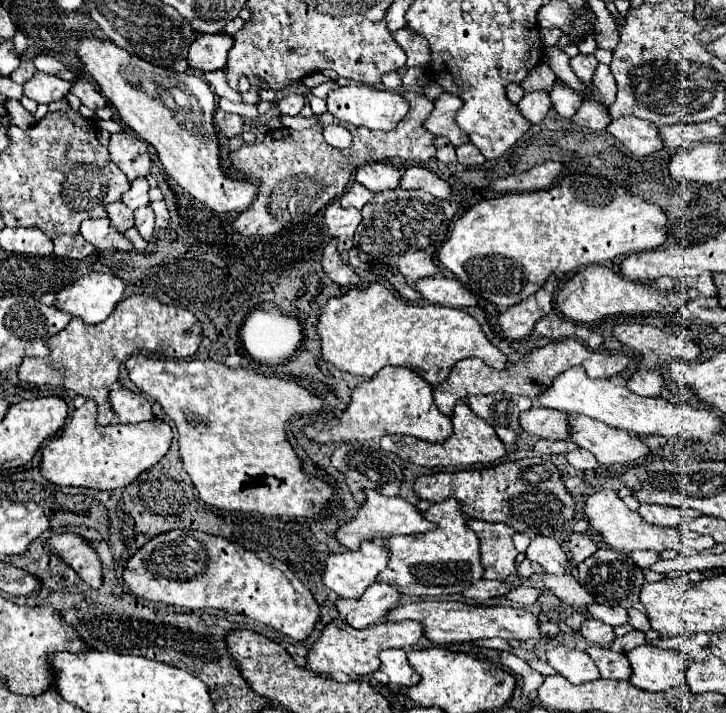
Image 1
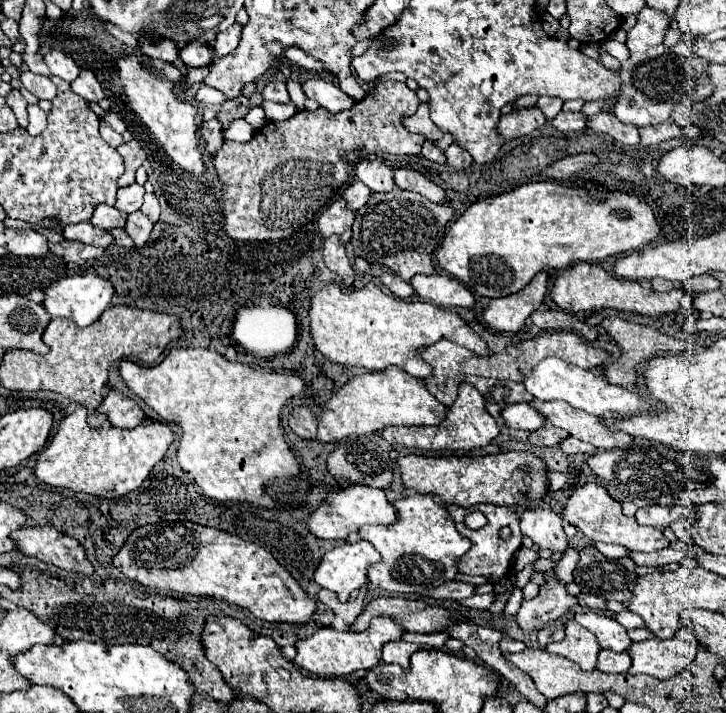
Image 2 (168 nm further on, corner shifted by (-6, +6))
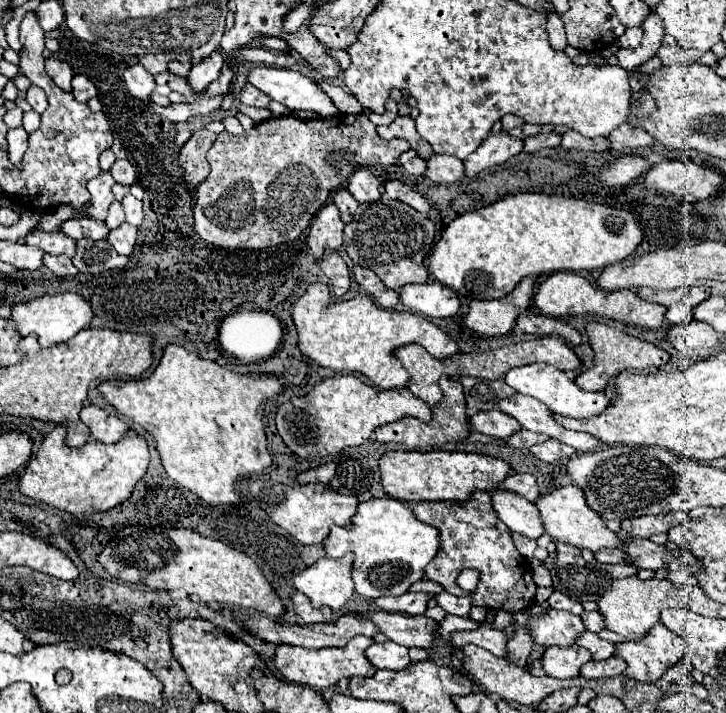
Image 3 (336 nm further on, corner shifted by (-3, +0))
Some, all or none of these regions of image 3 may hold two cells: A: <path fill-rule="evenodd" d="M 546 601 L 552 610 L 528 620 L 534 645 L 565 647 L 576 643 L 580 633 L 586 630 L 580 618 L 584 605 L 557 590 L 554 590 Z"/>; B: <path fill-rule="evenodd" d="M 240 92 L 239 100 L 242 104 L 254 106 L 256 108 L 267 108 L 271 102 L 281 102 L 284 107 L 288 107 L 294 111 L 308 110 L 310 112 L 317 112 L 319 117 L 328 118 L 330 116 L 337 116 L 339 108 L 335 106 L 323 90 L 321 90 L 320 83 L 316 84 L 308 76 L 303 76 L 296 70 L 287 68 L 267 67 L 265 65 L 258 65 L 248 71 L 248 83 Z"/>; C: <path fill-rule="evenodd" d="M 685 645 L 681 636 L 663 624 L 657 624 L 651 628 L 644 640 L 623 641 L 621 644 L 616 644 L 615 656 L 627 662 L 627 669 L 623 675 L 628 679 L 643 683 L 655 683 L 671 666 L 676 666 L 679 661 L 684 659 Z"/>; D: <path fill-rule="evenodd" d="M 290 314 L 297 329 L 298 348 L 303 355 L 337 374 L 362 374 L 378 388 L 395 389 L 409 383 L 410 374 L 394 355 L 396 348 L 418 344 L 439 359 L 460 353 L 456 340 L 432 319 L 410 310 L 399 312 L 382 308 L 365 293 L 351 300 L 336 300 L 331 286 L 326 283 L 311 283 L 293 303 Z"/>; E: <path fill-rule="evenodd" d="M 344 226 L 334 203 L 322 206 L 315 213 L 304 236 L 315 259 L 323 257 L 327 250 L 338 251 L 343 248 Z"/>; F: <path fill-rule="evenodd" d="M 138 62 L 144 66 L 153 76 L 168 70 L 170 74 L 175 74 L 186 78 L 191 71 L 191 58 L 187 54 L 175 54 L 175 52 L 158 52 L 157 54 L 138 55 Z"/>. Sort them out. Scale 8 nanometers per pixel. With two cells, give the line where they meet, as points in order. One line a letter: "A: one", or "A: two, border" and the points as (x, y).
A: two, border (552, 610), (568, 610), (579, 616)
B: two, border (248, 83), (252, 83), (273, 100)
C: one
D: one
E: one
F: two, border (189, 62), (172, 59), (167, 65), (168, 69)

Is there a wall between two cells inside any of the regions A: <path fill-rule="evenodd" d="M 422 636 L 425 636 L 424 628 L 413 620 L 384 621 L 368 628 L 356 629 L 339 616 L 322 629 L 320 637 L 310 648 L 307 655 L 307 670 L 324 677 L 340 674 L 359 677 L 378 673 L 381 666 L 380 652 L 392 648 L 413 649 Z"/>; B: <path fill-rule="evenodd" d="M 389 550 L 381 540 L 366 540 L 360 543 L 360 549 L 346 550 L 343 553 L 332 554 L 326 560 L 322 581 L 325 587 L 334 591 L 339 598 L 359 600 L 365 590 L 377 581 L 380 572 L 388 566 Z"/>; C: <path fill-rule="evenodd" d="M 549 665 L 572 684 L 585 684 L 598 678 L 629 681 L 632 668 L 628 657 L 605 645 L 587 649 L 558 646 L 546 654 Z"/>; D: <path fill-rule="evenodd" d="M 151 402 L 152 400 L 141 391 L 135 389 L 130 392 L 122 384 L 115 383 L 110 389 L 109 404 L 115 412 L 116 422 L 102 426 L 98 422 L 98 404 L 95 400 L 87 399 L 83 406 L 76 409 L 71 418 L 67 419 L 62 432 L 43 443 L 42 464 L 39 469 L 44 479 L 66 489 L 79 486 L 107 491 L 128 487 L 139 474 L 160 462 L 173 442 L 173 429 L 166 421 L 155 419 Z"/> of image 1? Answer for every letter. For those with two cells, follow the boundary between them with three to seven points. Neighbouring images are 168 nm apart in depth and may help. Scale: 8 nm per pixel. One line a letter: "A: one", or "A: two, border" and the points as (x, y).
A: one
B: one
C: two, border (585, 650), (594, 663), (601, 676)
D: two, border (154, 419), (137, 423), (116, 422)

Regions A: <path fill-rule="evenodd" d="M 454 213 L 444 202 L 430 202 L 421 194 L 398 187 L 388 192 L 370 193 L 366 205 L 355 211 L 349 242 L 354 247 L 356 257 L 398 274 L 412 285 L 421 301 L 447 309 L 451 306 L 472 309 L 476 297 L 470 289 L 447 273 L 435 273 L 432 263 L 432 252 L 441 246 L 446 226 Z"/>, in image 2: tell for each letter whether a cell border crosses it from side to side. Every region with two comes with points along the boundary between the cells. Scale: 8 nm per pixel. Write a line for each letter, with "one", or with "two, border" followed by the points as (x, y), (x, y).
A: two, border (434, 273), (417, 273), (409, 281)

